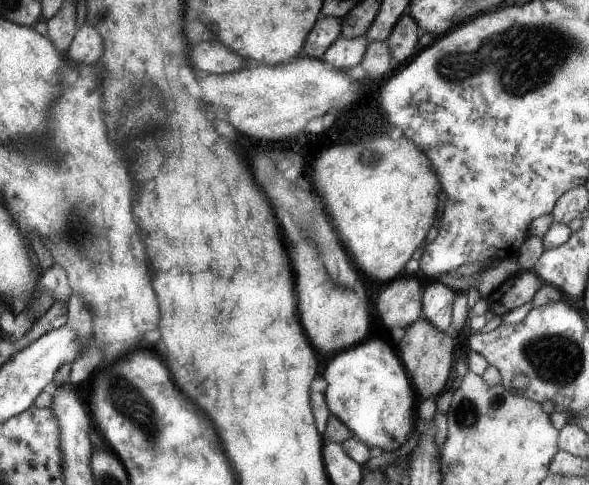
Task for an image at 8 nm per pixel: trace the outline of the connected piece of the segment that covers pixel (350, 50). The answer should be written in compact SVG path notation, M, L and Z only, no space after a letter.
M365 35L355 38L340 36L324 52L322 61L326 60L335 68L342 71L358 73L358 68L369 47L369 40Z

